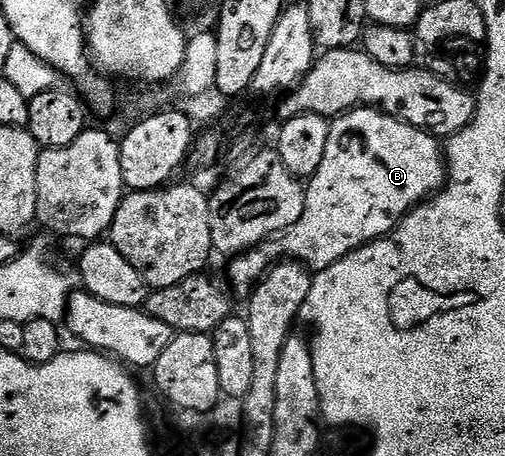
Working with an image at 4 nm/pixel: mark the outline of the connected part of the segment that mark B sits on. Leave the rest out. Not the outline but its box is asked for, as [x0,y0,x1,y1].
[228,108,447,295]

